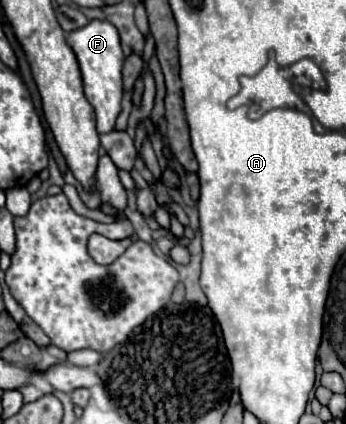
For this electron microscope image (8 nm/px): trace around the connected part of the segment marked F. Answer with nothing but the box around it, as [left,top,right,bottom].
[67,19,123,133]

